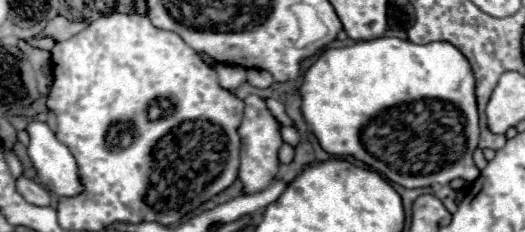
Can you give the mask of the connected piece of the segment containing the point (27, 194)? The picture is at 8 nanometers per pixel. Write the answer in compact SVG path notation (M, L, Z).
M26 176L16 178L16 192L20 192L20 196L30 204L36 204L36 206L48 206L50 204L48 192L38 182L34 182Z

